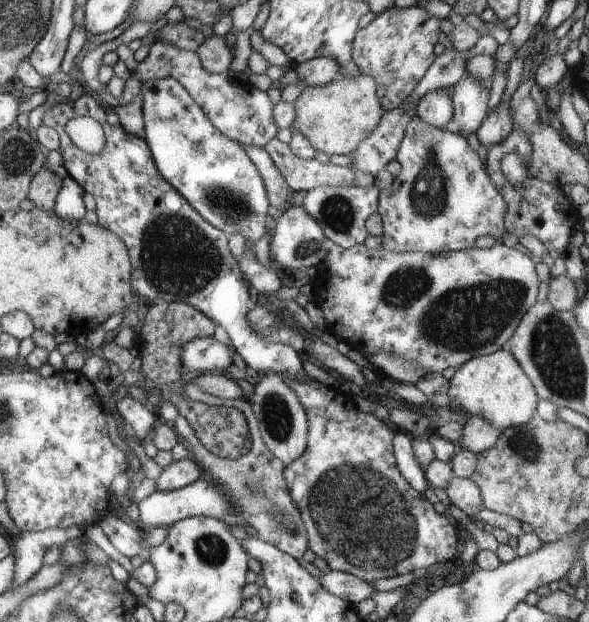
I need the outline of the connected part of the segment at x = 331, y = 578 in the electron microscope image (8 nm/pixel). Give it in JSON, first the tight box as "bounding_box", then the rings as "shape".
{"bounding_box":[318,571,375,605],"shape":[[[341,571],[325,572],[318,580],[329,594],[355,602],[356,605],[375,594],[372,583]]]}

